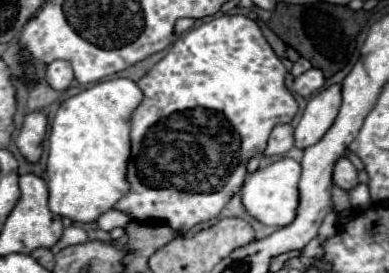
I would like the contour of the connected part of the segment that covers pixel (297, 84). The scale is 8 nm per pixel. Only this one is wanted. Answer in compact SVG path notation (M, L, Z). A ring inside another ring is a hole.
M311 68L309 72L301 74L299 78L295 78L293 82L293 92L301 94L301 96L311 96L315 94L317 90L321 90L325 84L325 78L323 78L323 72L317 70L317 68Z

